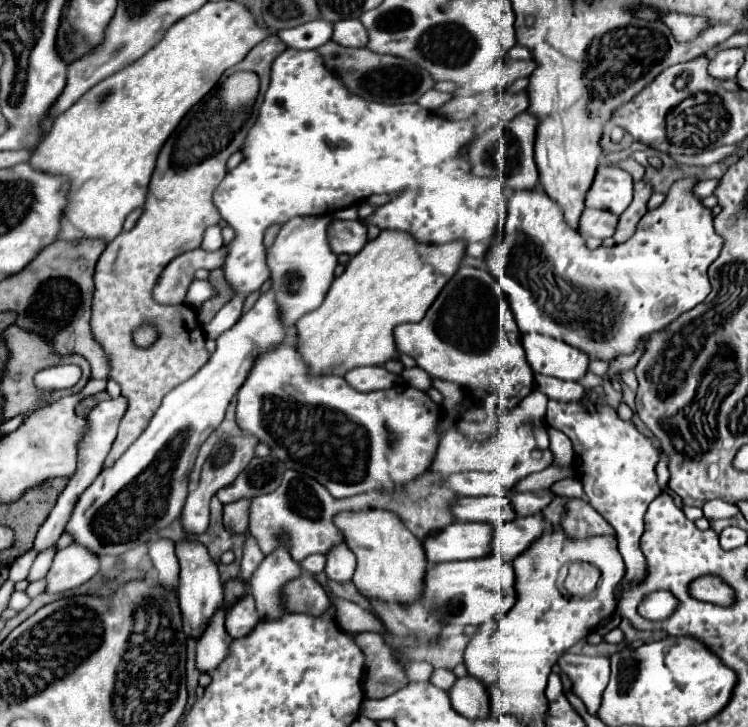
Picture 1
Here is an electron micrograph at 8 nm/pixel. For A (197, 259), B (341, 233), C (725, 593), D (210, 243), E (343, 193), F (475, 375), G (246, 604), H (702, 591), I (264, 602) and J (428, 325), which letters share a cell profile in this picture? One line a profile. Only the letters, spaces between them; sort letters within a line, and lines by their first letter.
A
B
C H
D
E
F J
G
I

